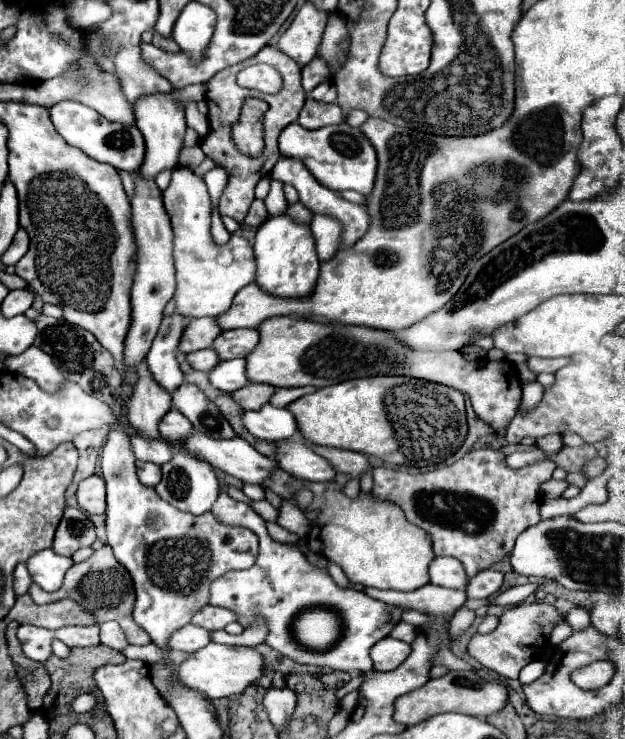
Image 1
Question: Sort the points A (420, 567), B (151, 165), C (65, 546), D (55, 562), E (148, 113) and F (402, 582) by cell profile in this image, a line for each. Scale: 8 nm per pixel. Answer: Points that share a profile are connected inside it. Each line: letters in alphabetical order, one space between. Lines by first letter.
A F
B E
C
D

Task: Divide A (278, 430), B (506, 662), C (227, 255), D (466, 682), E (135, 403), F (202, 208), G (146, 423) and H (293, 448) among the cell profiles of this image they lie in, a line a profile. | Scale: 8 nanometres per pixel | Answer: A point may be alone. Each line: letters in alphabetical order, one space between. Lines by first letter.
A
B
C F
D
E G
H

